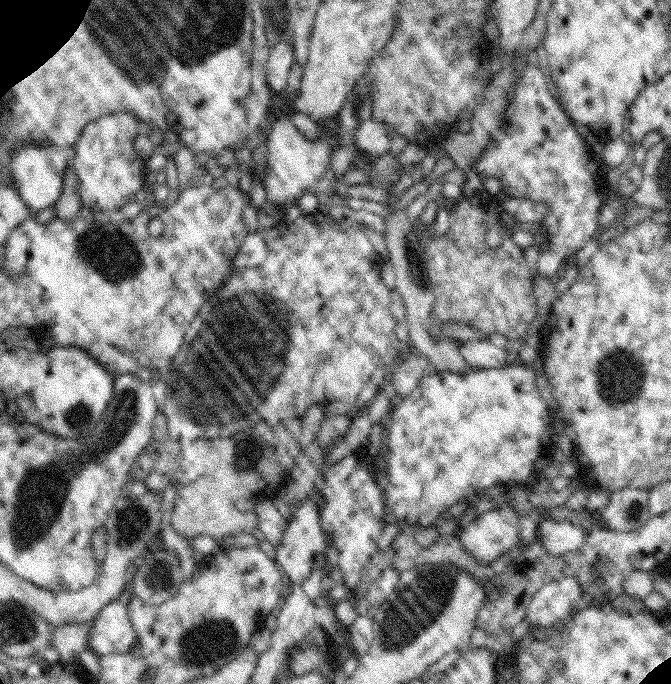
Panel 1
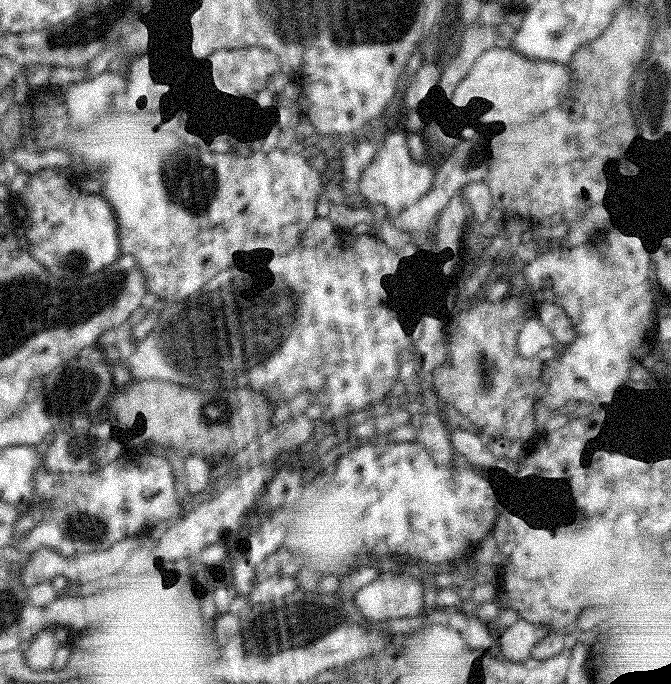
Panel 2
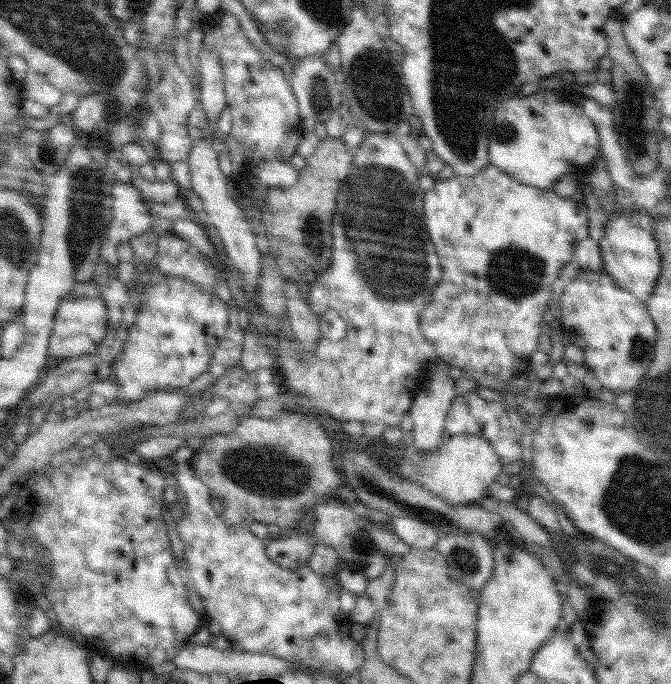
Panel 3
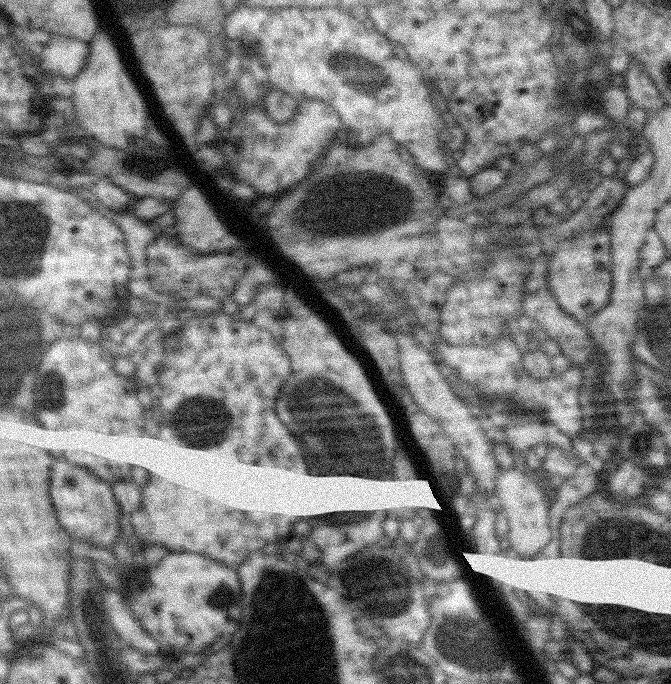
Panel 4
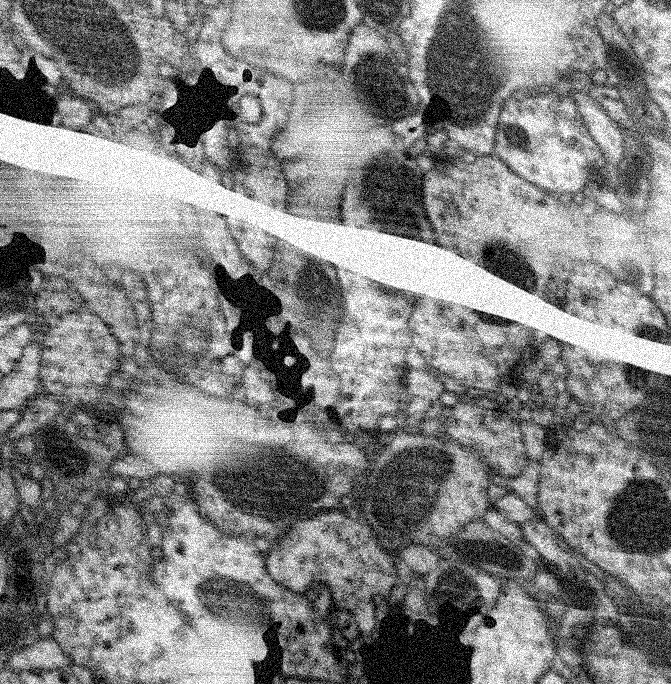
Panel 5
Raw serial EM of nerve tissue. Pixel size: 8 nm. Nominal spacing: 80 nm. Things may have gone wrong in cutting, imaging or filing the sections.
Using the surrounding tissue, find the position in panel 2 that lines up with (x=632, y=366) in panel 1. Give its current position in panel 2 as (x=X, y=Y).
(x=587, y=520)

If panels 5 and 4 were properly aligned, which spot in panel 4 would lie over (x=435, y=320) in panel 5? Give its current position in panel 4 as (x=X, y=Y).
(x=266, y=378)

